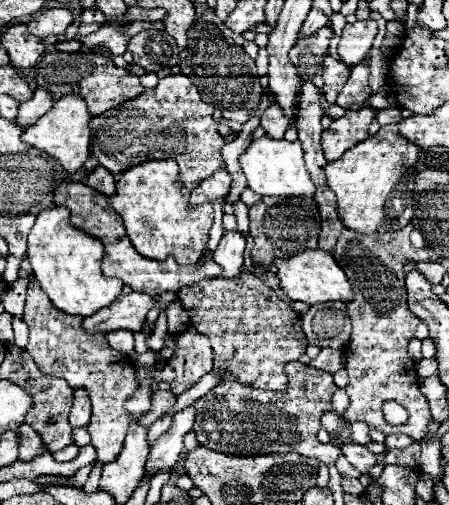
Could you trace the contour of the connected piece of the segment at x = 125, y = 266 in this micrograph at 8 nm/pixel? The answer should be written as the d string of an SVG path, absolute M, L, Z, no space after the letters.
M64 182L62 186L58 186L54 192L54 206L68 208L70 224L102 242L104 252L106 252L104 264L102 264L104 274L120 278L126 286L130 286L136 292L144 292L150 296L166 292L166 290L178 292L182 286L192 286L194 282L200 282L200 280L212 278L212 276L216 278L220 274L220 268L216 268L212 262L212 254L204 256L204 264L192 264L192 266L180 266L180 264L176 264L174 258L156 262L156 260L148 260L148 258L140 256L126 236L126 230L120 222L120 214L116 214L116 210L112 210L108 206L108 198L104 194L100 194L98 190L84 186L82 182Z

